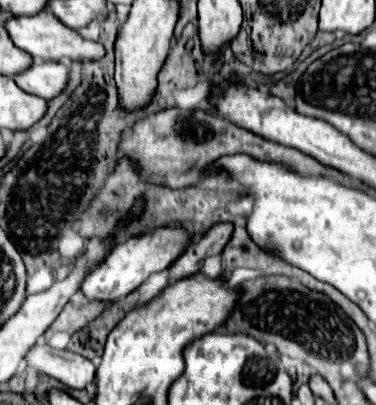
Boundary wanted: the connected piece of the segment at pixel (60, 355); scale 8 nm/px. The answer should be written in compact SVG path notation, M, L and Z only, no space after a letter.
M36 343L26 355L24 365L36 369L52 379L58 379L66 387L84 389L94 381L96 367L78 353L52 349L48 343Z

